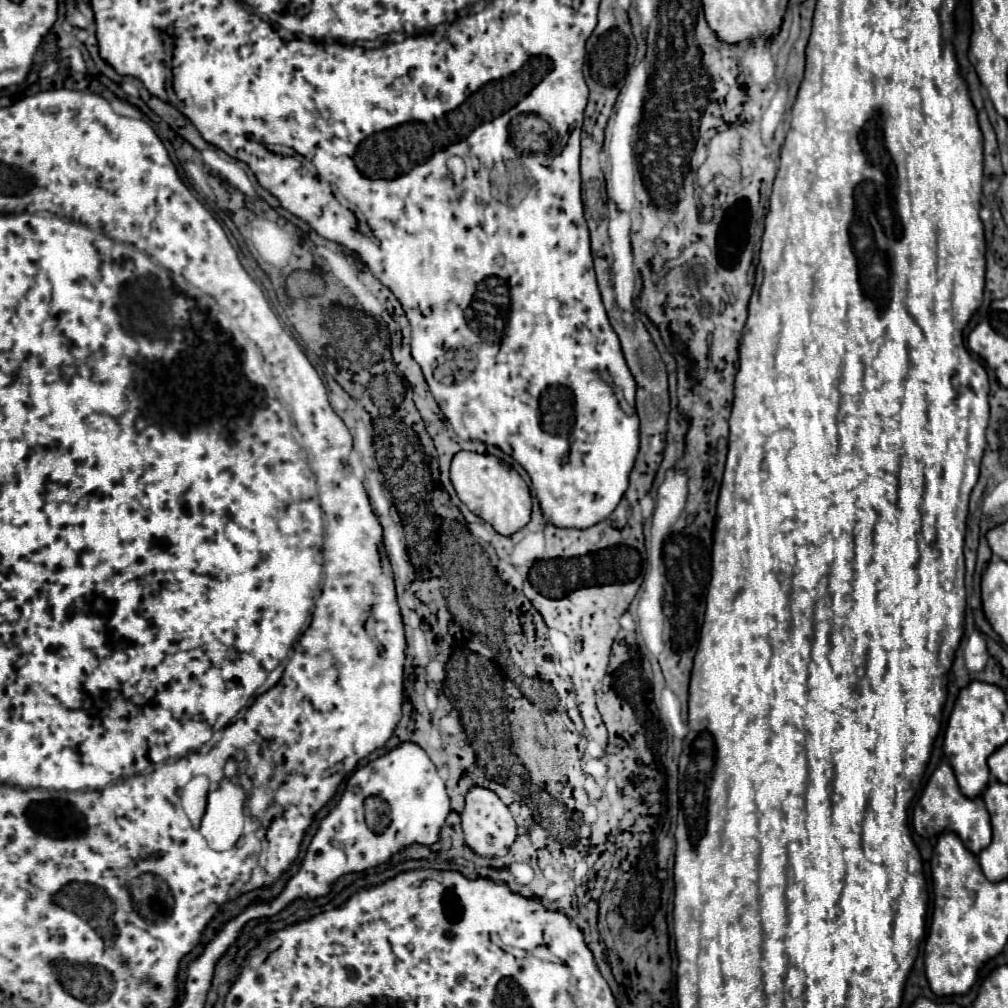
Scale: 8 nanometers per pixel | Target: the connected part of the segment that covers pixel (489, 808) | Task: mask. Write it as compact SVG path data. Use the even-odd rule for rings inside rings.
M473 787L467 793L465 799L465 811L461 813L461 825L463 825L463 833L465 833L465 843L469 845L469 849L477 855L485 855L485 857L497 857L503 851L509 851L511 845L517 839L517 827L515 821L509 813L509 809L503 805L503 801L489 789L481 789L481 787Z

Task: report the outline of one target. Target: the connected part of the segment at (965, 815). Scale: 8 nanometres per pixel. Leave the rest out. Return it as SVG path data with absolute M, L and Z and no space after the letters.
M941 763L929 777L929 783L923 789L923 795L919 799L919 807L917 811L913 811L913 827L921 837L931 837L943 831L953 831L961 837L965 847L975 855L985 845L989 845L989 813L985 813L985 803L981 801L981 797L969 799L961 793L949 763Z

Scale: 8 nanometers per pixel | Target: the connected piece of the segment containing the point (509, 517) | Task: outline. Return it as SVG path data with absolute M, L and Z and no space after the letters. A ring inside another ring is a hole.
M457 453L457 457L451 461L451 483L457 491L457 497L469 507L469 511L505 537L521 531L531 519L533 503L527 483L511 465L493 455Z

